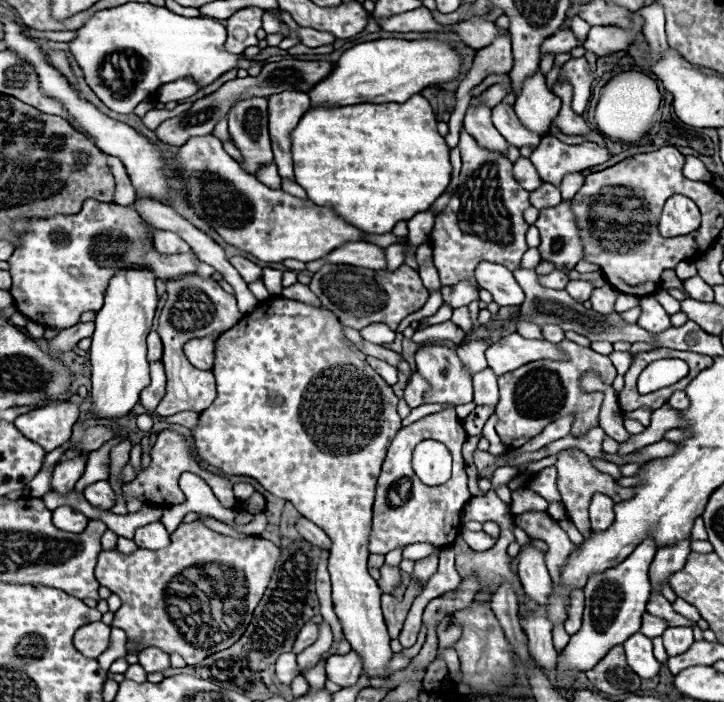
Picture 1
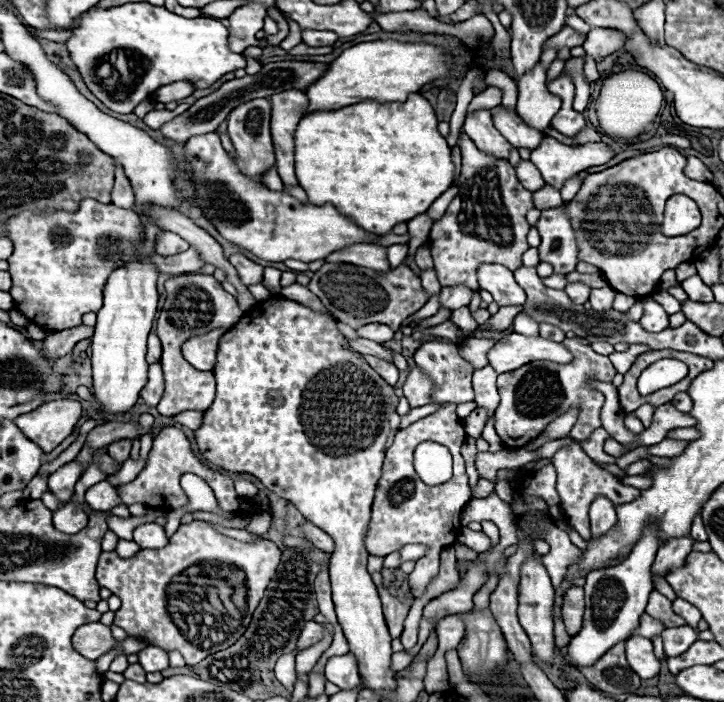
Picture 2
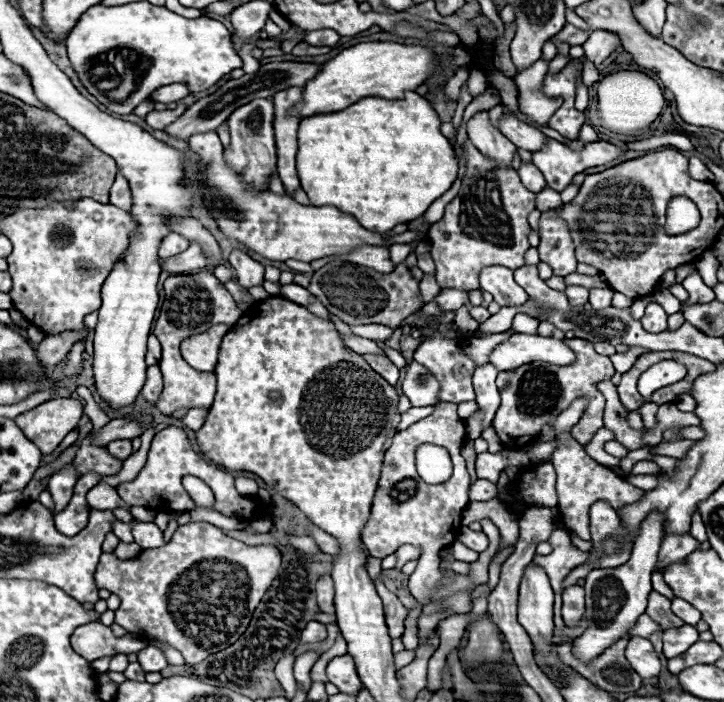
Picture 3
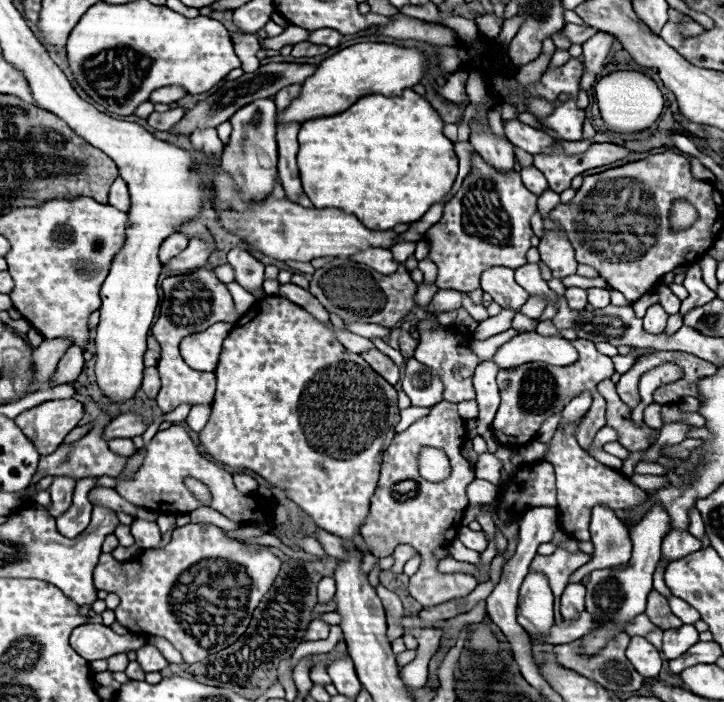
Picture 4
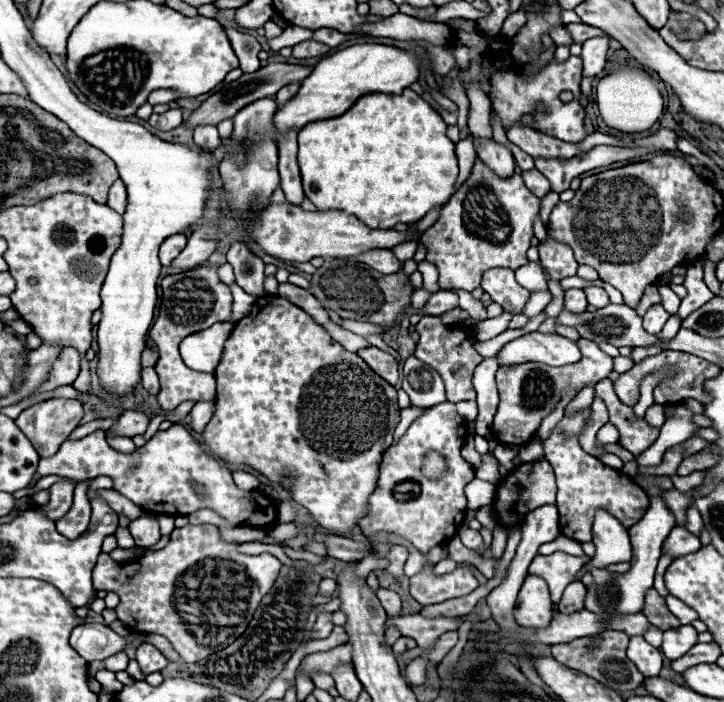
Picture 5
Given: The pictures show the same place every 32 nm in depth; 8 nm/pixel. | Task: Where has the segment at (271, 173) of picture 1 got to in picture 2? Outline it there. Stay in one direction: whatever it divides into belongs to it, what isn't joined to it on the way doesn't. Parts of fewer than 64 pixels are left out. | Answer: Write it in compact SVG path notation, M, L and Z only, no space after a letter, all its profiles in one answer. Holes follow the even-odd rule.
M274 166L268 170L268 174L262 174L262 182L264 182L270 190L276 190L276 192L280 192L280 190L284 188L284 184L282 184L280 176L276 174L276 168L274 168Z

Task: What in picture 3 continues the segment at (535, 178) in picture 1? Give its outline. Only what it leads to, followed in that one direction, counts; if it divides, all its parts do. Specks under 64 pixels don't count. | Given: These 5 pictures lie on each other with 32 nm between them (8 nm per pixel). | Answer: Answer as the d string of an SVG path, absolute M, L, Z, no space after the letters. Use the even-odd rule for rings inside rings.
M520 164L518 174L520 174L522 184L524 184L528 190L532 190L532 192L540 192L540 190L546 186L544 176L542 176L540 170L536 170L536 166L532 166L532 164Z

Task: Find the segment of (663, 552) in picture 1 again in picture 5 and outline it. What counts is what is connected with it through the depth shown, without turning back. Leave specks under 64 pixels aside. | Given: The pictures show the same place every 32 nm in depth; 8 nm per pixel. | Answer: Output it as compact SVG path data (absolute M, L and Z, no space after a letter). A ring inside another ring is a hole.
M672 528L672 532L668 534L668 538L664 540L664 546L662 546L664 554L670 554L672 558L692 554L700 548L702 548L700 540L694 534L690 534L686 528Z

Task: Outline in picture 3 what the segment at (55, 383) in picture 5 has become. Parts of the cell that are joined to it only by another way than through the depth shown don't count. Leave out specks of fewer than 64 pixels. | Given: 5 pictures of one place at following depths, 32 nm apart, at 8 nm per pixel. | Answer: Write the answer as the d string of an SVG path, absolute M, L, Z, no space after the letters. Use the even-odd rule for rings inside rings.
M76 342L76 346L72 346L72 350L68 352L68 362L66 362L66 368L64 368L64 378L70 378L70 376L76 376L80 366L82 366L82 352L86 348L86 342Z

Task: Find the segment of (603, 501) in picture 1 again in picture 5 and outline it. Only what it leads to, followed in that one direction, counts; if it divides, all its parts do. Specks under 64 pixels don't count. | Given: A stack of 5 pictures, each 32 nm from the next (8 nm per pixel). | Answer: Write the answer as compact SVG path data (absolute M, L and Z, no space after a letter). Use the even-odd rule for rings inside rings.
M596 510L592 524L592 542L596 546L596 554L587 567L582 567L575 581L582 578L590 568L606 568L610 564L628 562L632 556L632 546L628 538L628 530L616 520L608 510Z

